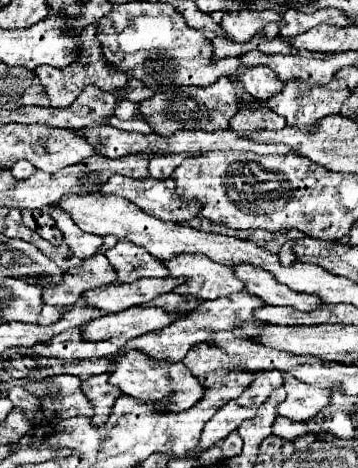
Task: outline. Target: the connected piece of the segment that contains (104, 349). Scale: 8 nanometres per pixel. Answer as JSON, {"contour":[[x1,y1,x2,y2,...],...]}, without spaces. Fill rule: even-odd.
{"contour":[[74,327,60,335,56,335,48,343,38,343,32,347,32,351,40,357,58,357,64,361,78,361,78,359,90,359,90,357,110,357,118,353,118,347,108,341,86,341,82,339,82,329]]}

